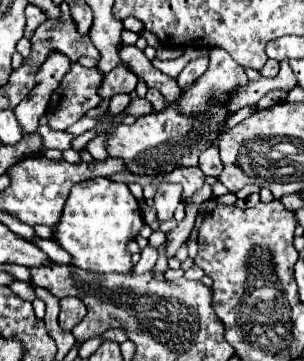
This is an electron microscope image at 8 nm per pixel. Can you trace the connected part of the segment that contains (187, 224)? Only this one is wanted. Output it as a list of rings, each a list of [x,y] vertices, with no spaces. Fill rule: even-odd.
[[[187,206],[185,208],[185,218],[179,222],[179,226],[167,234],[167,256],[175,256],[177,248],[191,236],[191,230],[193,230],[193,224],[195,224],[195,218],[197,218],[197,208],[195,206]]]

